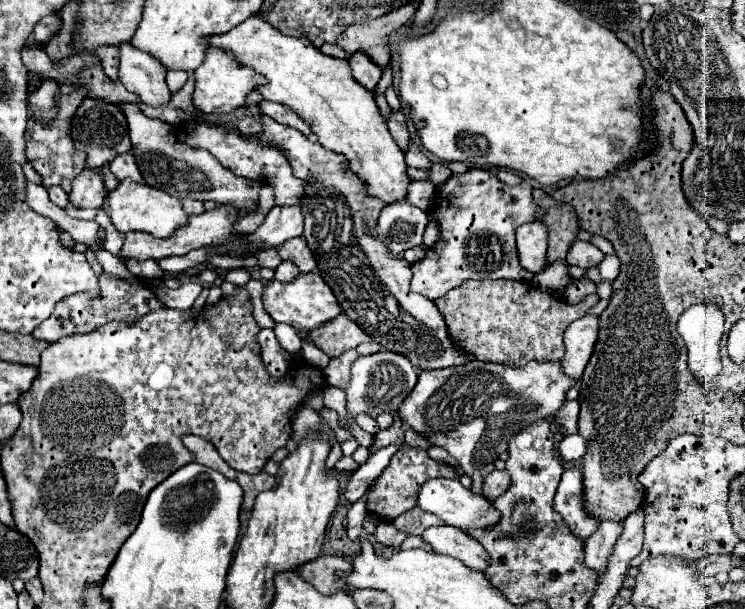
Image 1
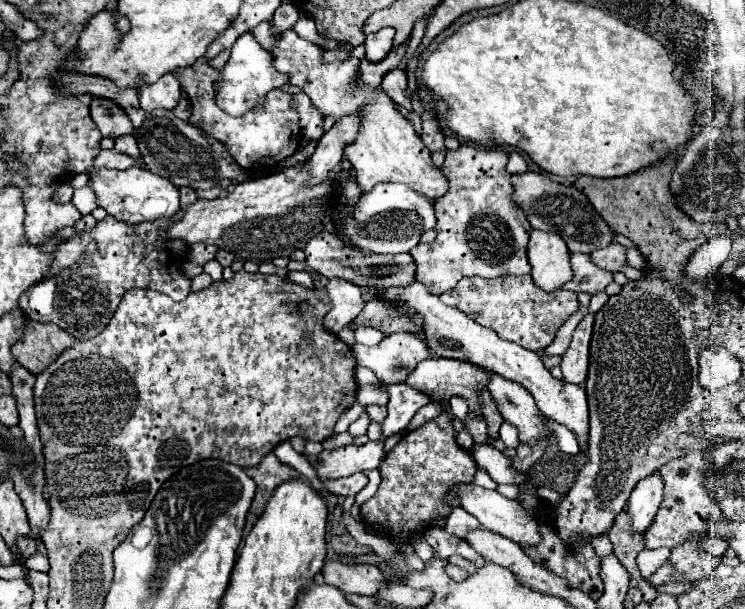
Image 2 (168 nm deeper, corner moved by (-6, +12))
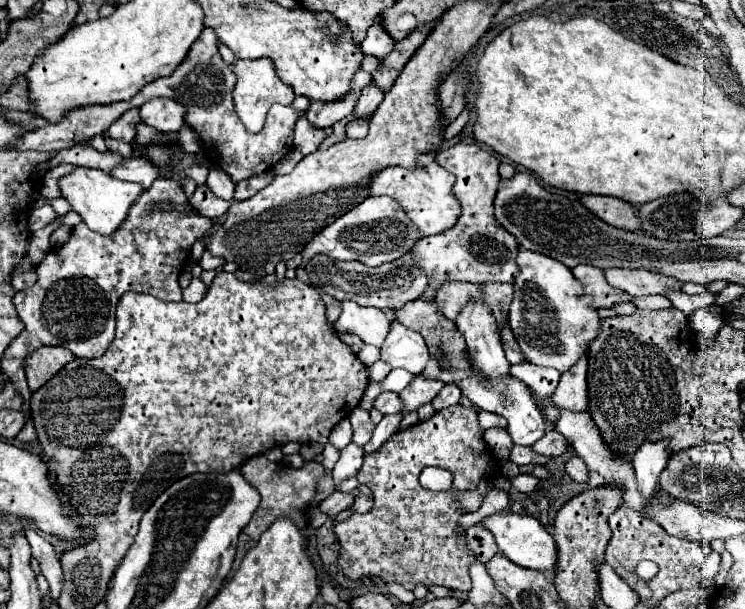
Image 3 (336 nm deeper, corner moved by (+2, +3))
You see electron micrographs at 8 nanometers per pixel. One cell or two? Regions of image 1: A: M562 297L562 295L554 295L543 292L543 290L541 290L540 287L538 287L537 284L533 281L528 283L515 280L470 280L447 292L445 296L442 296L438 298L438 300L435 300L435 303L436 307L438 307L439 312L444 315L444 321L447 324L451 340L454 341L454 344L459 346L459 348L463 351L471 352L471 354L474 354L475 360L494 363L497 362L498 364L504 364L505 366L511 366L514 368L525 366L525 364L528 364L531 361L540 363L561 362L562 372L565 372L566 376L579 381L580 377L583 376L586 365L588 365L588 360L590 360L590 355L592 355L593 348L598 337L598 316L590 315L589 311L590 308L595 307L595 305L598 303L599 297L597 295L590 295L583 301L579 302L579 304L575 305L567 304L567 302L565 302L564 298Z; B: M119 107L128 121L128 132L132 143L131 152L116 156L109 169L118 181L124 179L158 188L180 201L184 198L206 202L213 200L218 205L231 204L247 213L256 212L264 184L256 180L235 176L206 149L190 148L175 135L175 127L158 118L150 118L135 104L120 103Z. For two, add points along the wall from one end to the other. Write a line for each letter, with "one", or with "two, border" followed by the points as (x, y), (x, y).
A: two, border (588, 313), (576, 319), (563, 332), (564, 353), (561, 361)
B: two, border (131, 150), (137, 166), (143, 182)

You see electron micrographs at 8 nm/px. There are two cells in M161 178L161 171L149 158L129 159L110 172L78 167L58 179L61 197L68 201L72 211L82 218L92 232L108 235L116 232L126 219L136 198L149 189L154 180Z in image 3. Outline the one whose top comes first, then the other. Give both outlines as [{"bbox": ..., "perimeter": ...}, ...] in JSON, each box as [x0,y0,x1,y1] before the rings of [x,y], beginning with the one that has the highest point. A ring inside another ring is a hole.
[{"bbox":[109,158,161,189],"perimeter":[[[149,158],[129,159],[109,172],[115,179],[137,183],[149,189],[154,180],[161,178],[161,171]]]},{"bbox":[58,167,144,235],"perimeter":[[[78,167],[58,179],[61,197],[68,201],[72,211],[82,218],[92,232],[108,235],[116,232],[126,219],[136,198],[144,192],[142,185],[115,179],[109,172],[98,169]]]}]

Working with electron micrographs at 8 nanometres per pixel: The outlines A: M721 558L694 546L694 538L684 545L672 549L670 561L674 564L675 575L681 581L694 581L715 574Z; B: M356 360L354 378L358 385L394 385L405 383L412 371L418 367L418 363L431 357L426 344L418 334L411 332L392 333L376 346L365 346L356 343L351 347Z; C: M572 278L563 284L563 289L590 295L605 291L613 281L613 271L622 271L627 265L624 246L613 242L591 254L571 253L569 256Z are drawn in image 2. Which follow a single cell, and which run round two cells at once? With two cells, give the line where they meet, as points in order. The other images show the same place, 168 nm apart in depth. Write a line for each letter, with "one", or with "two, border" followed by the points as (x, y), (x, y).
A: one
B: two, border (357, 365), (367, 367), (386, 384)
C: two, border (589, 255), (589, 258), (598, 266), (612, 272)

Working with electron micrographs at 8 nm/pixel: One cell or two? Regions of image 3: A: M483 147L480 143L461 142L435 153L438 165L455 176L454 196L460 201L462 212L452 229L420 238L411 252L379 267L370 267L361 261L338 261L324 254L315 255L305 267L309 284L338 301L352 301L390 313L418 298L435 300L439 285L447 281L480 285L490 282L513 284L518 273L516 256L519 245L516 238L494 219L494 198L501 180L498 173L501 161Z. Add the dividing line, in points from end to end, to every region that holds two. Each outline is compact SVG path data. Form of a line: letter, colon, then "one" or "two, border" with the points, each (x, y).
A: two, border (411, 251), (415, 262), (428, 280), (428, 287), (421, 297)

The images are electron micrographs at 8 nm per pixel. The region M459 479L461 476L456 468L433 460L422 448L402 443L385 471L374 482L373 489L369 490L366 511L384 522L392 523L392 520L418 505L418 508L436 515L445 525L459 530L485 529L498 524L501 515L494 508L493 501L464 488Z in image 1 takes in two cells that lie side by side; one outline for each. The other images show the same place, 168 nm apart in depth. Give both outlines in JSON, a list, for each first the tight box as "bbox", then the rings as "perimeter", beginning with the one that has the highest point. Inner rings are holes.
[{"bbox":[366,443,461,523],"perimeter":[[[402,443],[401,448],[392,456],[385,471],[374,482],[373,489],[369,490],[366,511],[369,514],[374,514],[380,520],[384,520],[384,522],[392,523],[392,520],[395,520],[398,516],[416,507],[419,487],[422,487],[425,481],[438,477],[461,479],[456,468],[433,460],[428,452],[422,448],[414,448],[409,444]]]},{"bbox":[417,477,501,530],"perimeter":[[[438,477],[425,481],[419,487],[417,497],[418,508],[436,515],[445,522],[447,526],[454,526],[459,530],[485,529],[498,524],[501,515],[497,508],[494,508],[493,501],[485,498],[484,495],[477,495],[472,489],[464,488],[459,480]]]}]

